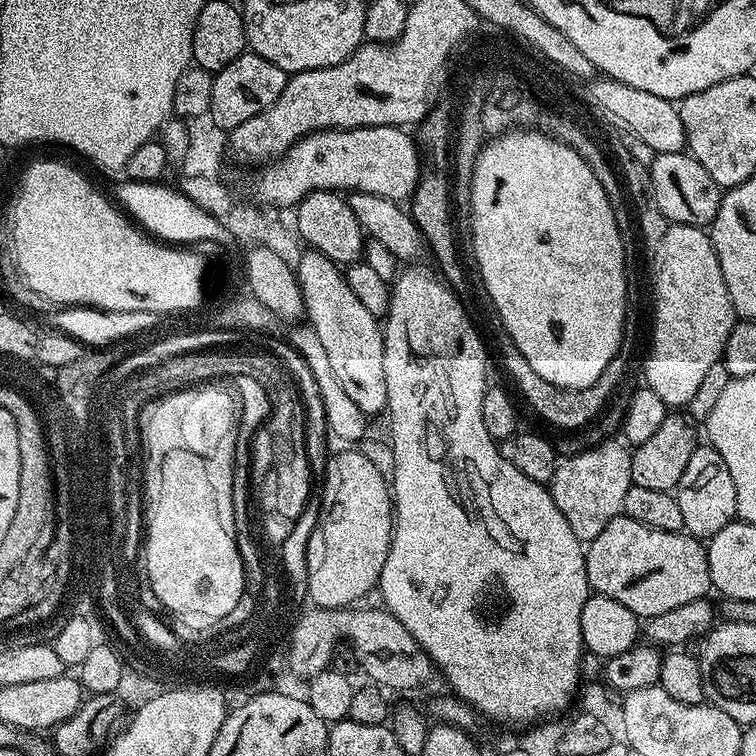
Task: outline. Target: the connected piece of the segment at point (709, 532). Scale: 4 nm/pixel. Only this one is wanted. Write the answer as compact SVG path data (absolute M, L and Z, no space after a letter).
M697 446L694 454L690 454L690 462L674 495L682 510L684 532L695 536L701 542L712 539L722 526L736 519L736 495L734 494L734 478L730 478L730 470L726 470L726 462L722 462L722 454L710 446Z

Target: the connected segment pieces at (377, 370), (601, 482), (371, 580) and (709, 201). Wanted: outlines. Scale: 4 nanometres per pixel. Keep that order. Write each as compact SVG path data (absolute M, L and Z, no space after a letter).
M305 251L300 261L295 261L296 281L304 296L304 316L318 334L318 342L330 357L330 367L338 377L342 390L365 416L375 418L388 407L386 402L386 354L384 353L384 329L381 321L350 290L341 265L335 264L320 252Z
M604 440L585 452L561 459L553 470L550 491L554 506L562 510L562 518L581 542L598 538L607 524L623 513L626 490L632 488L632 452L627 443L617 440Z
M340 452L329 455L324 473L324 490L320 497L320 513L308 542L307 599L317 608L347 608L355 605L368 591L380 583L382 566L386 566L392 545L394 505L389 481L368 456L360 452Z
M687 151L655 153L650 165L650 179L657 208L669 222L708 226L718 214L722 190L714 178L706 174L706 166L699 164Z

